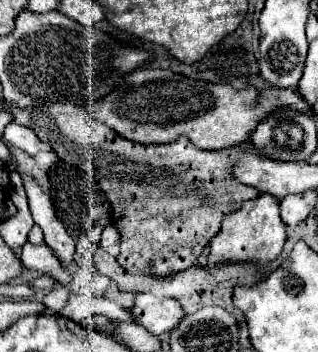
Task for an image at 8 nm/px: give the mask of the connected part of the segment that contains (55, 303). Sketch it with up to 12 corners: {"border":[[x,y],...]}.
{"border":[[56,287],[44,295],[46,307],[60,311],[66,305],[66,287]]}

